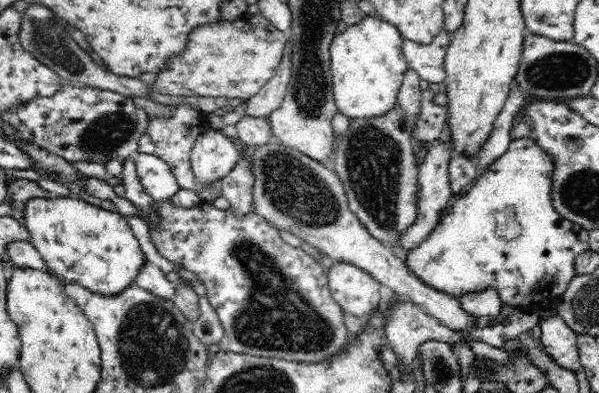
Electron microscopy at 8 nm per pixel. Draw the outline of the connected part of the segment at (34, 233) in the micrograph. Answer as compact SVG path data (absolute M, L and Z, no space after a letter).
M74 196L34 198L26 204L21 222L50 270L100 296L122 295L144 267L146 258L138 240L128 222L116 211L93 206Z

